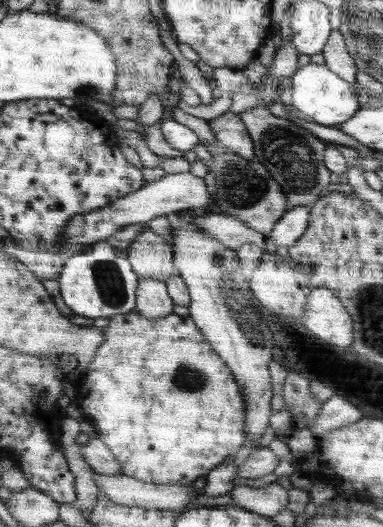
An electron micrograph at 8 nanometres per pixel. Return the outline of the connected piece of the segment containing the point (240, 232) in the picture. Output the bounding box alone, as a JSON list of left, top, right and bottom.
[191,213,267,252]

